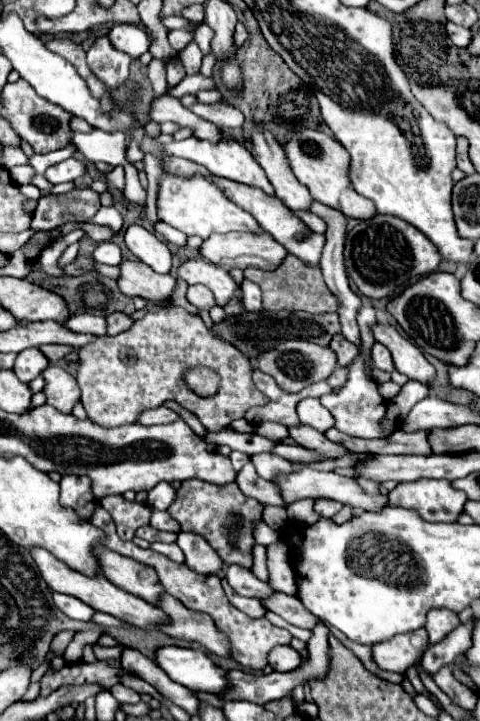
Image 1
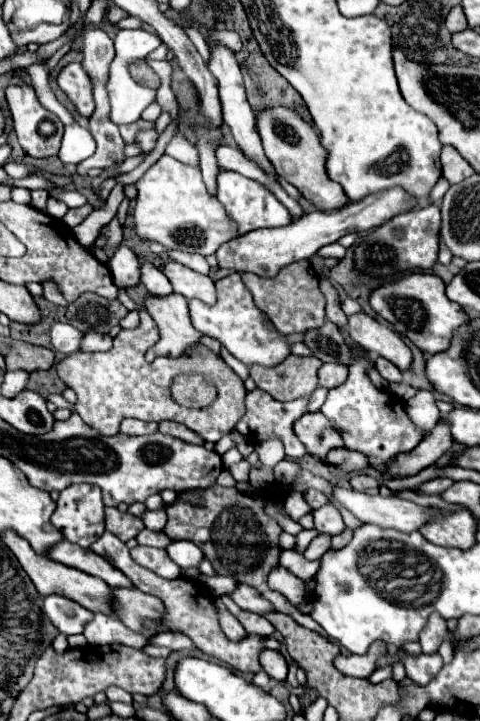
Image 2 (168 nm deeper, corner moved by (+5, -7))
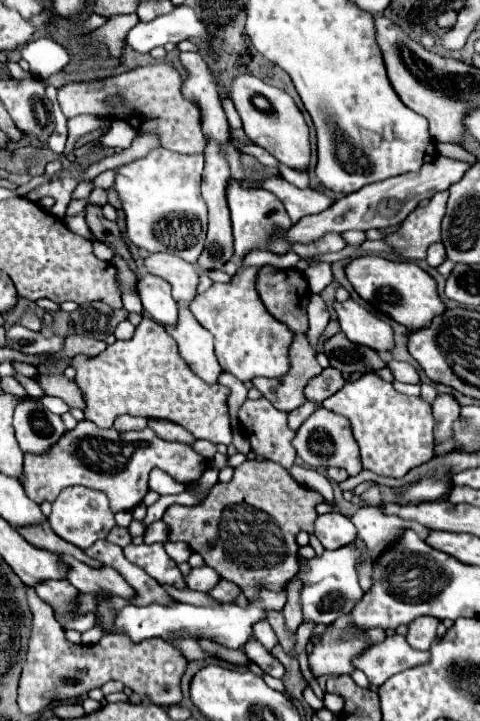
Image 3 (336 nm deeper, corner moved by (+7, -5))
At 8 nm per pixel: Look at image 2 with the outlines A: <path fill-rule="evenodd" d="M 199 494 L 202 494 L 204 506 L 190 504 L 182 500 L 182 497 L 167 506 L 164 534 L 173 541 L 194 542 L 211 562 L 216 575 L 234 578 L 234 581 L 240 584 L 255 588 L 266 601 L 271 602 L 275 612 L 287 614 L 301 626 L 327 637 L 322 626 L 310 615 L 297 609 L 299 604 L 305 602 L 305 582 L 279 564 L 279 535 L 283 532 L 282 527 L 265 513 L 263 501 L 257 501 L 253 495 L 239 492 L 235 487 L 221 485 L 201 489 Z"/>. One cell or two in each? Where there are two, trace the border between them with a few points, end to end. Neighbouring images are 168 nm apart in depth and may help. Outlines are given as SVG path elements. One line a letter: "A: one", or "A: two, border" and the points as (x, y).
A: two, border (278, 564), (267, 573), (266, 583), (272, 590), (281, 593), (296, 607)

